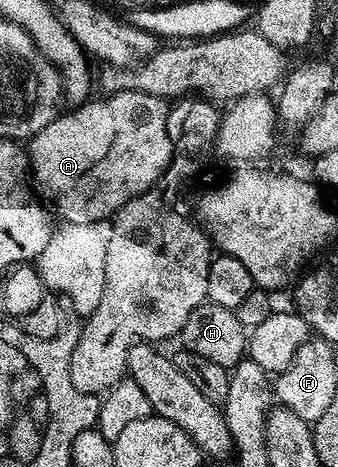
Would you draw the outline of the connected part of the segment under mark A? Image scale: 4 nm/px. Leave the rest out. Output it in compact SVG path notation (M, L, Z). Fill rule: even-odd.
M117 90L110 93L104 102L91 102L80 105L80 110L75 110L72 114L67 112L60 113L49 124L45 124L45 128L41 128L41 132L31 135L29 139L29 164L31 170L35 172L36 178L45 189L49 190L55 200L55 206L62 215L63 222L72 222L73 224L103 224L108 221L115 213L117 213L129 200L133 200L139 194L143 194L146 190L152 189L156 185L155 182L170 167L173 157L173 134L167 131L167 118L169 122L169 105L168 99L159 98L155 94L146 94L140 90Z

